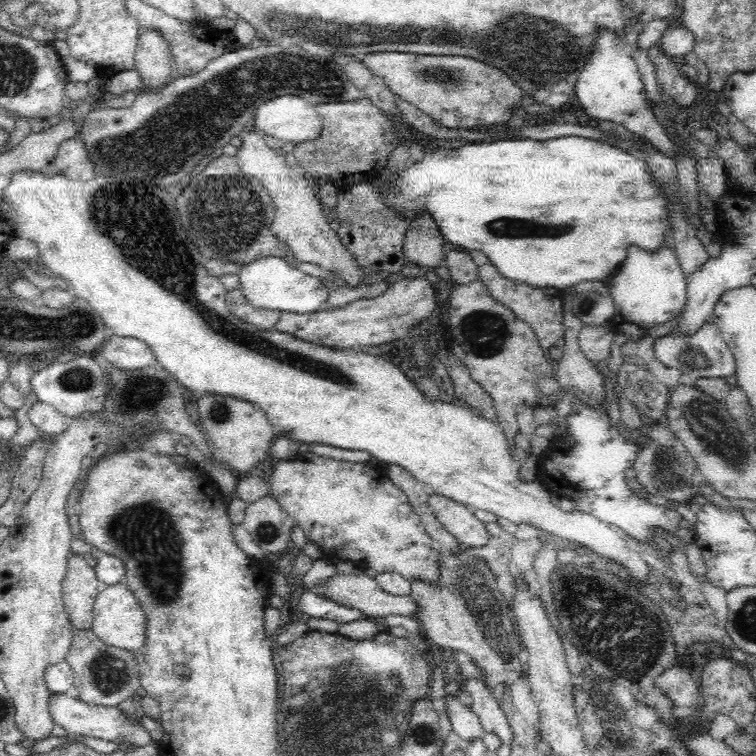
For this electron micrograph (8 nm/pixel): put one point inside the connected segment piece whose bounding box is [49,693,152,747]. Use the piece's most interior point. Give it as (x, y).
(77, 718)

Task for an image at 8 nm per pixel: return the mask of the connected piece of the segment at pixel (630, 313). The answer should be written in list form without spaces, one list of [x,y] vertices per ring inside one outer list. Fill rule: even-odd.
[[[670,242],[656,253],[642,251],[642,248],[628,248],[626,260],[608,282],[609,294],[615,307],[611,319],[612,331],[628,334],[633,341],[648,334],[650,328],[674,320],[681,314],[687,300],[687,283]]]

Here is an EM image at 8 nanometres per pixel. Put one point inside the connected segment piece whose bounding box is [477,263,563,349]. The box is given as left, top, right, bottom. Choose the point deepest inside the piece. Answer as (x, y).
(542, 308)

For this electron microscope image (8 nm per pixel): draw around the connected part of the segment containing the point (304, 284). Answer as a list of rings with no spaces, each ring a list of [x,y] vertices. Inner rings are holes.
[[[282,257],[257,258],[254,262],[241,266],[237,276],[248,303],[257,310],[311,314],[321,310],[330,294],[330,290],[321,282],[320,278],[304,274]]]

